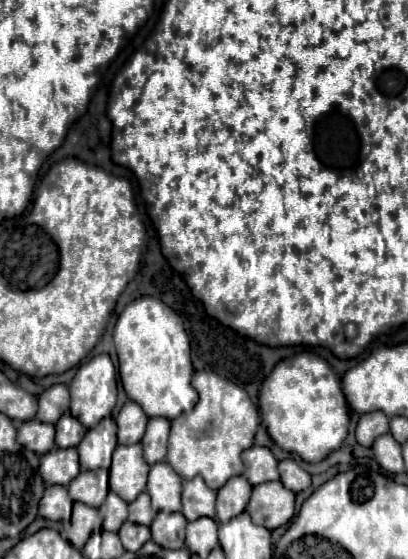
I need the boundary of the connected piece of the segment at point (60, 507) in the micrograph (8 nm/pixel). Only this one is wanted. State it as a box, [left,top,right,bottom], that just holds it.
[39,486,71,522]

